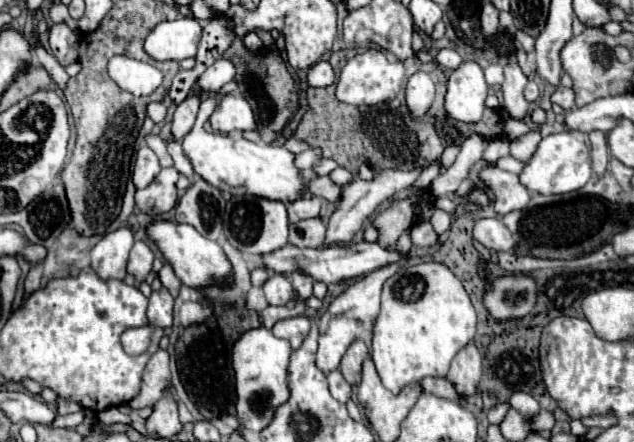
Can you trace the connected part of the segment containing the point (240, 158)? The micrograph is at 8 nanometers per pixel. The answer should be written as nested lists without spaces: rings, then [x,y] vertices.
[[[199,122],[183,138],[183,154],[191,160],[193,170],[211,186],[233,194],[253,194],[267,200],[295,202],[307,196],[307,180],[295,166],[295,154],[281,144],[255,144],[235,134],[207,132]]]

